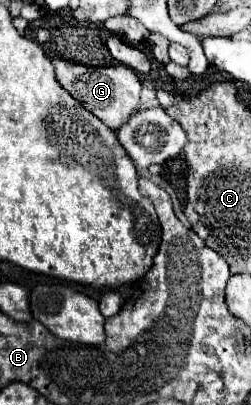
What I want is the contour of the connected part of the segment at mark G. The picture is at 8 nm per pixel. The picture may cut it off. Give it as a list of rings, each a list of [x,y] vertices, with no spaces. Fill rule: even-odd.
[[[51,57],[51,63],[55,67],[55,77],[67,93],[77,99],[89,113],[99,117],[107,127],[119,129],[123,123],[129,121],[131,113],[139,105],[139,93],[141,83],[133,69],[125,65],[111,65],[111,67],[87,67],[73,61],[65,61],[59,57]]]

